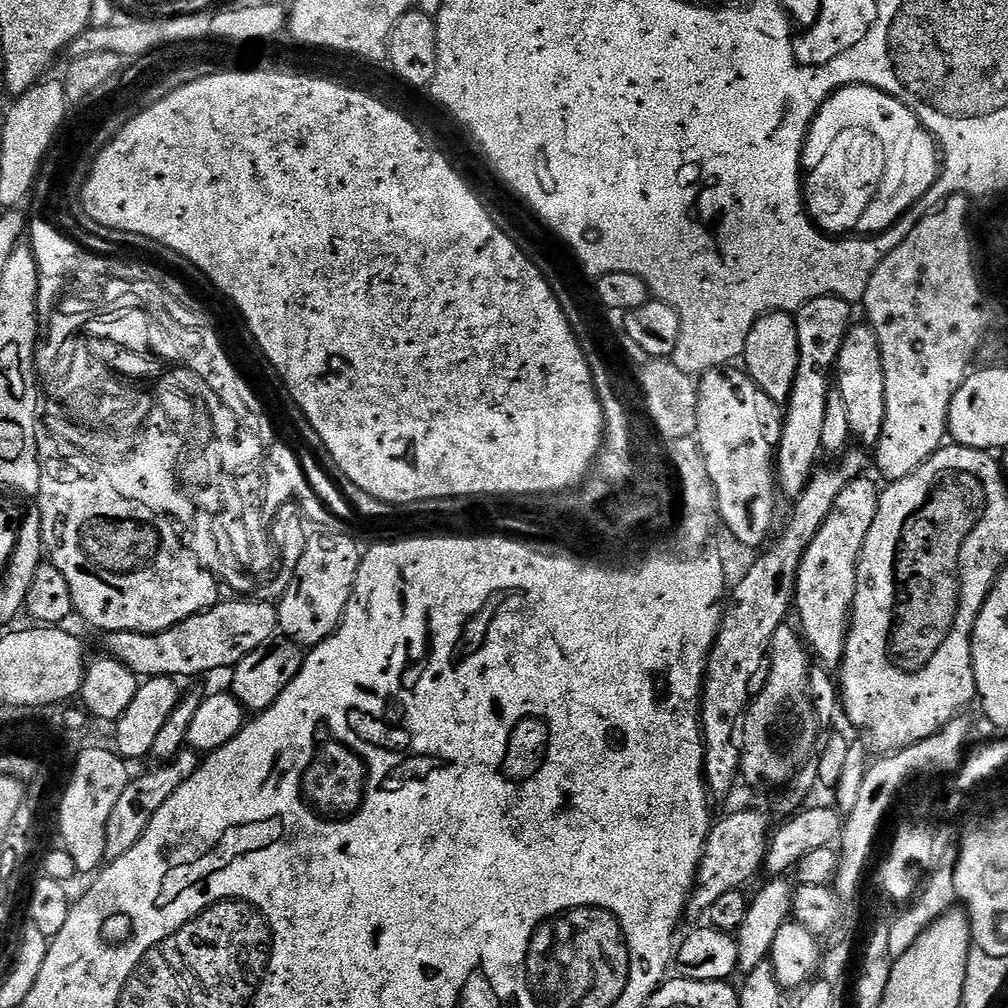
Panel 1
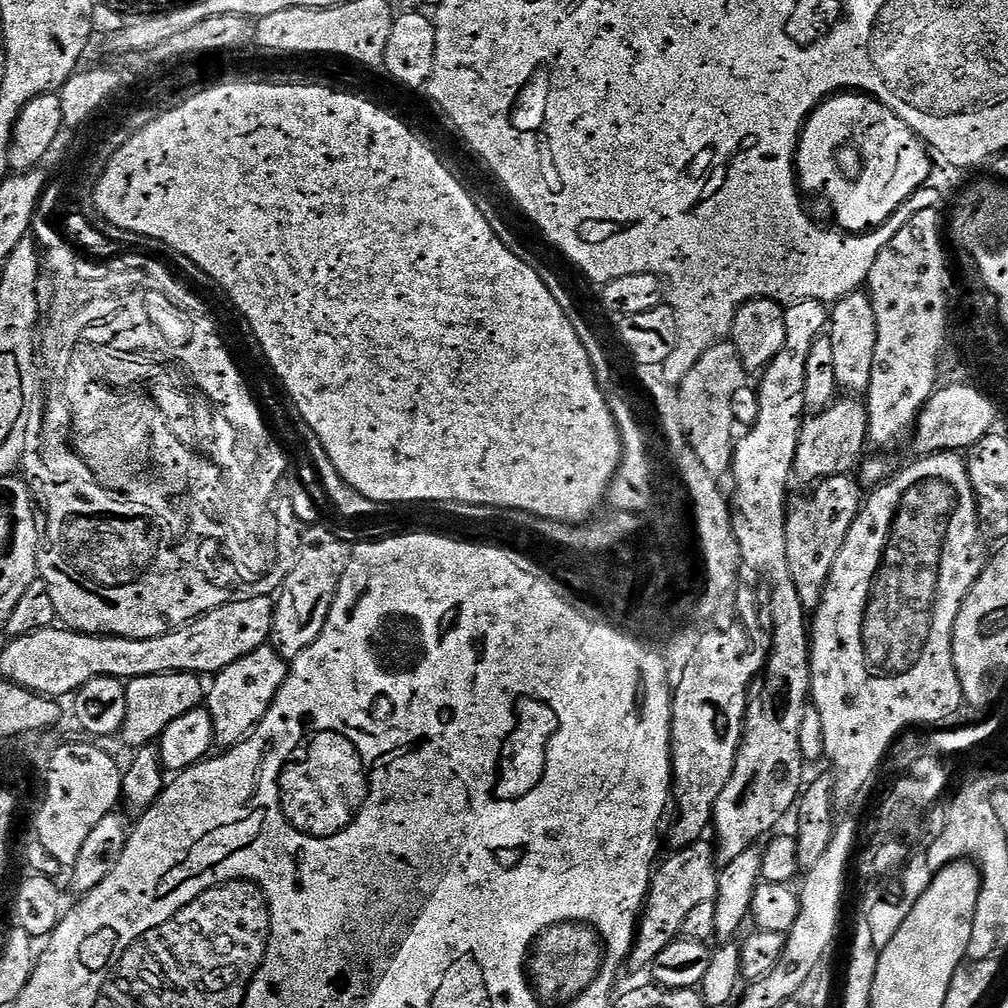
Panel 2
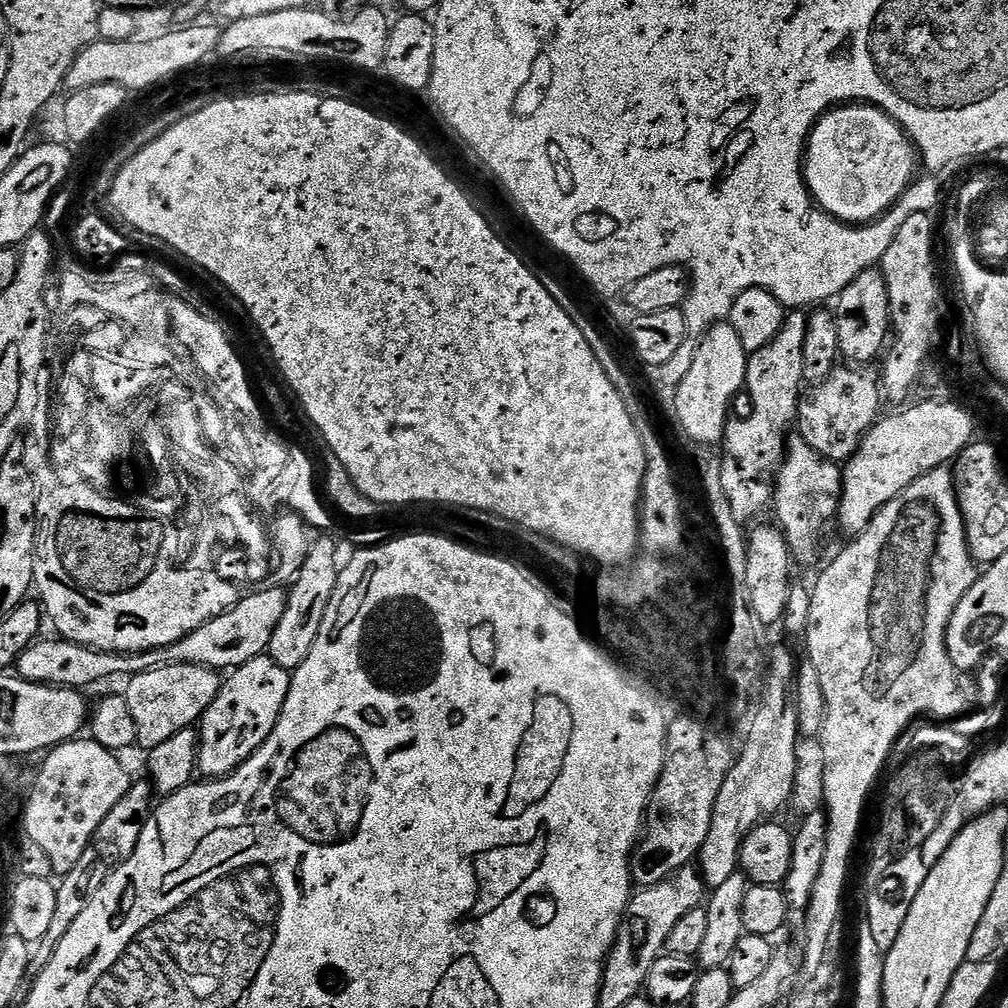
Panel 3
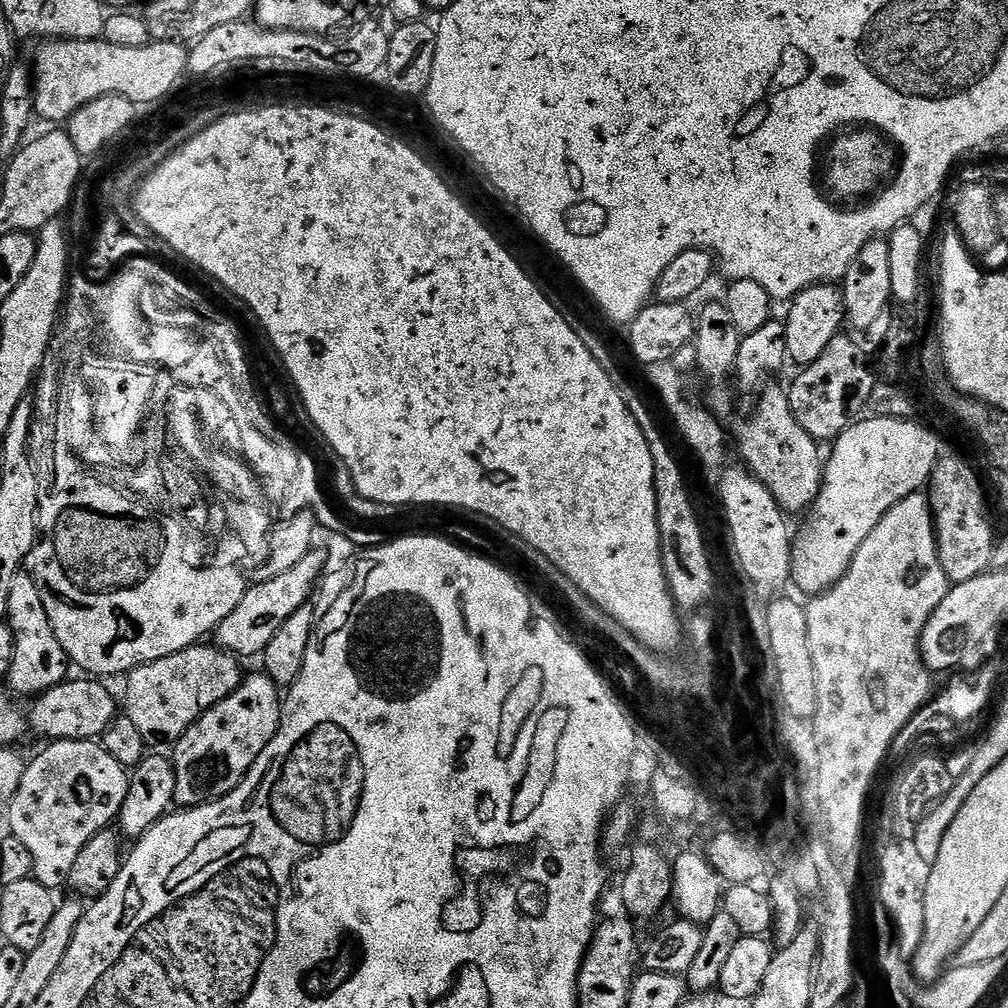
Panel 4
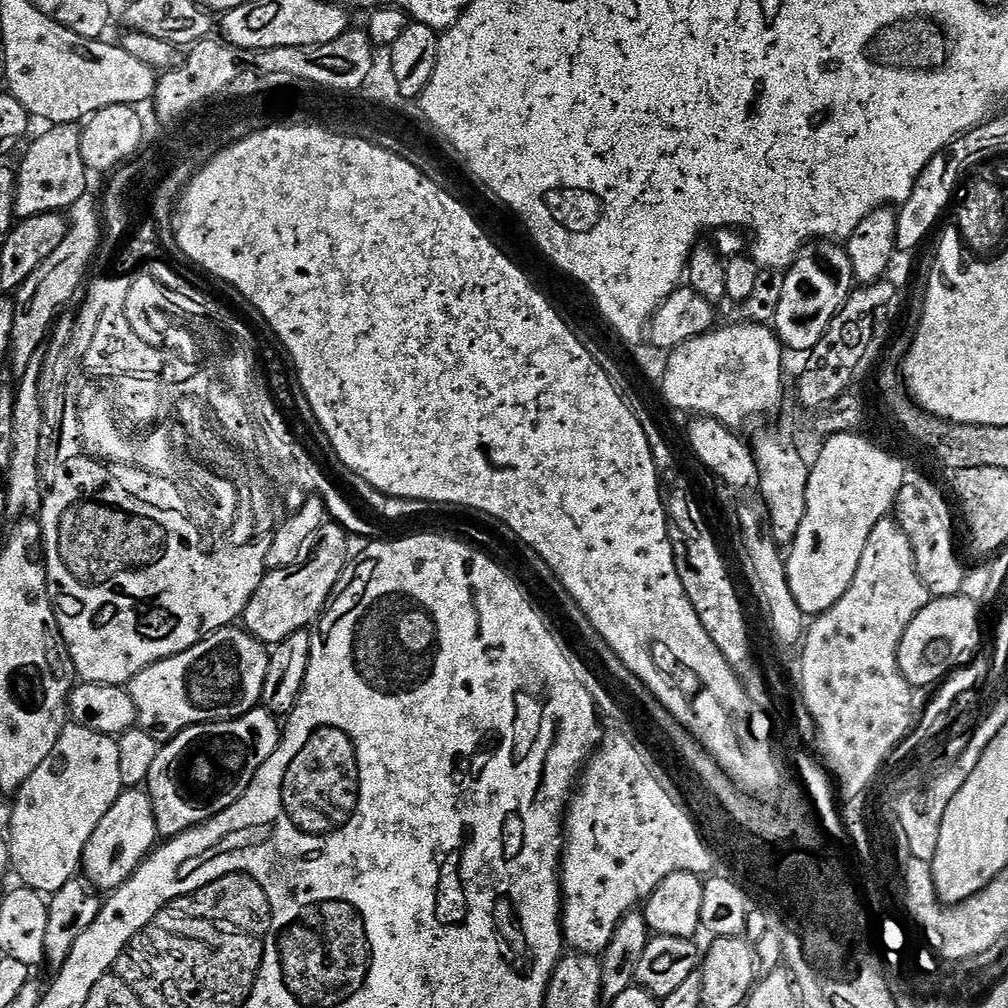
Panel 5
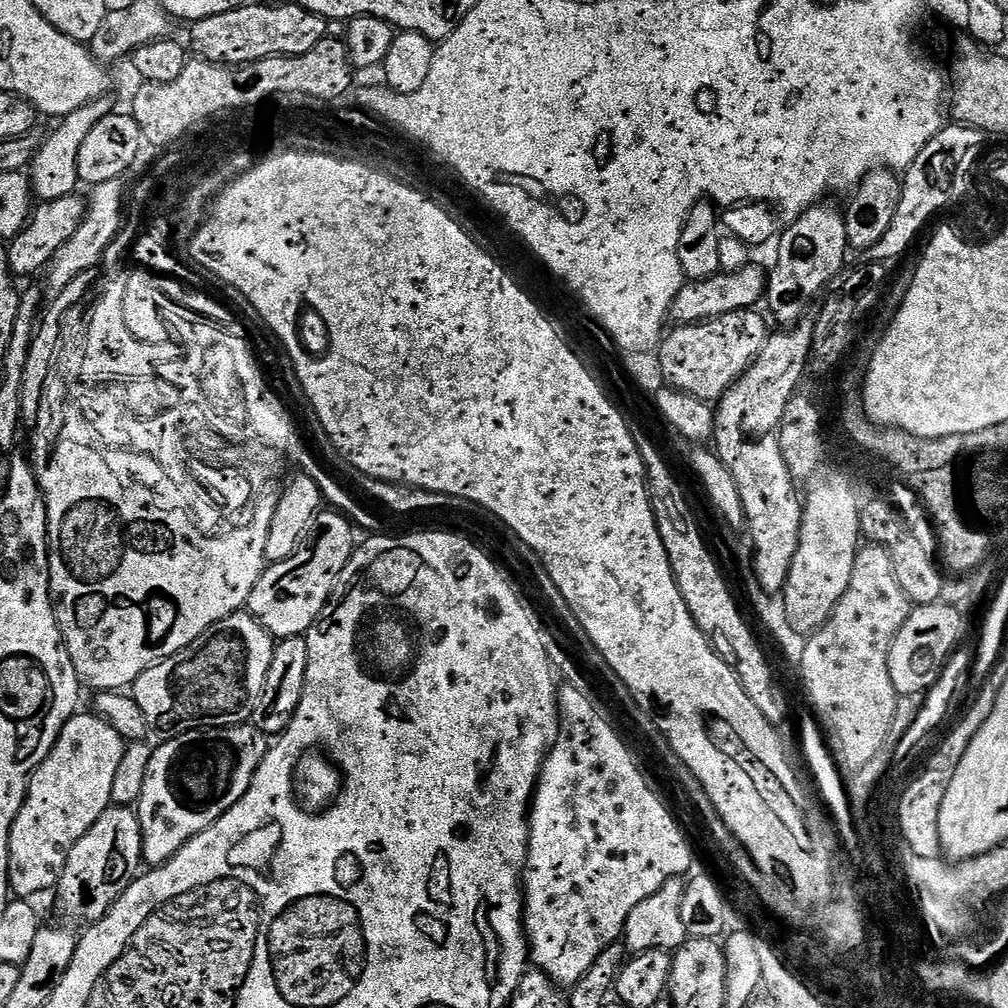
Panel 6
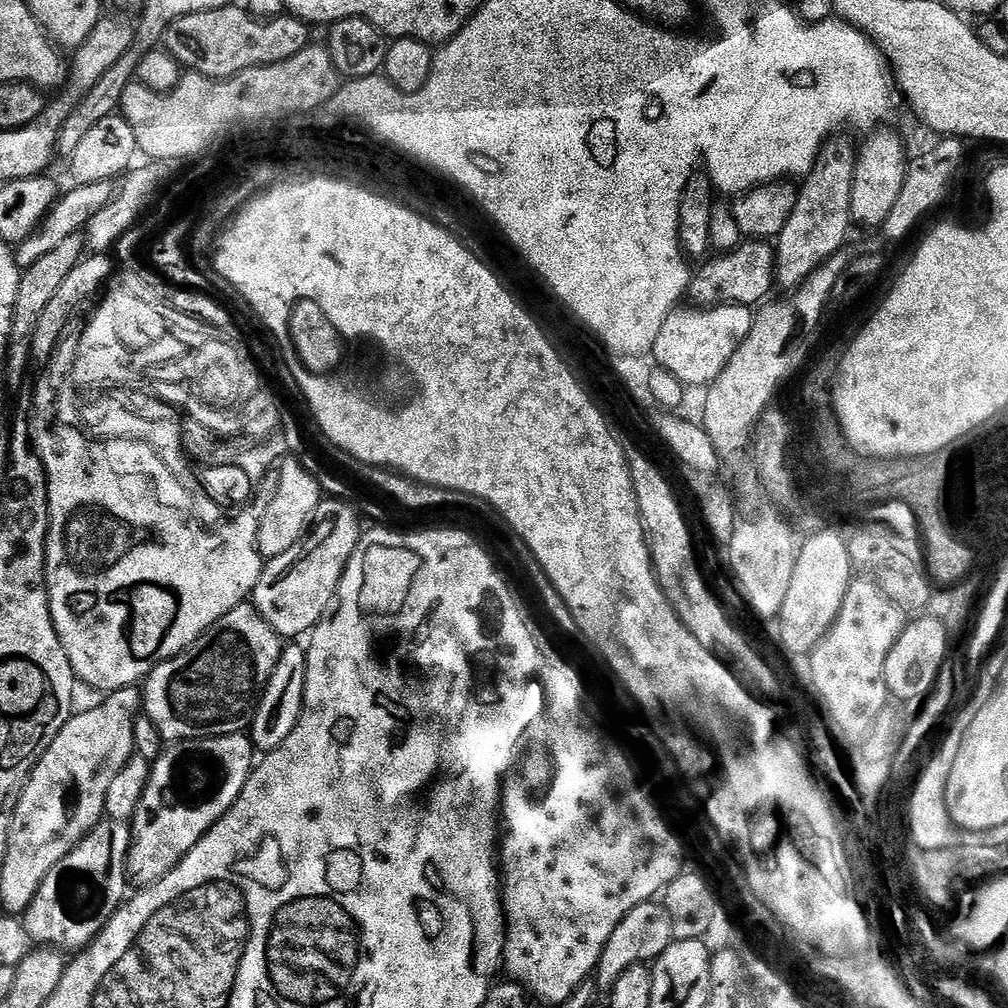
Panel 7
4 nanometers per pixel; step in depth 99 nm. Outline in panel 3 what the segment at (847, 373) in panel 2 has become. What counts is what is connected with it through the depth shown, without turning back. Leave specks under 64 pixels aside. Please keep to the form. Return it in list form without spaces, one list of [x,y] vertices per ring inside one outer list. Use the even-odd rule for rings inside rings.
[[[867,268],[865,272],[858,274],[858,278],[854,278],[854,282],[850,282],[850,286],[846,286],[846,290],[842,290],[839,296],[835,297],[835,304],[834,315],[838,326],[841,357],[856,366],[870,365],[868,363],[876,355],[876,359],[881,355],[890,336],[888,291],[883,272],[876,268]]]

